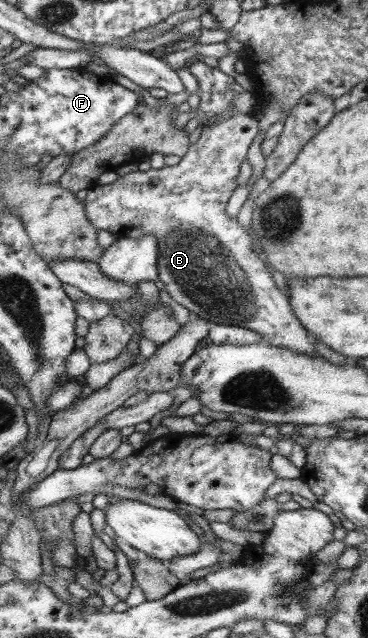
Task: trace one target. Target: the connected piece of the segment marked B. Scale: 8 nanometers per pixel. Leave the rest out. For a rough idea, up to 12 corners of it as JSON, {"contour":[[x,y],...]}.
{"contour":[[235,113],[176,165],[95,183],[95,229],[155,235],[158,279],[210,324],[319,356],[225,210],[258,133]]}

